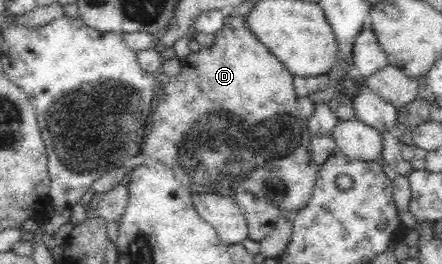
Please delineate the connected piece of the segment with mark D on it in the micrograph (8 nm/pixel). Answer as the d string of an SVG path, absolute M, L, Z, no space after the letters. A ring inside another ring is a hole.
M228 16L223 18L223 26L214 33L214 41L210 48L202 48L198 52L191 51L185 56L181 64L181 72L173 76L168 84L163 84L157 98L157 108L150 113L147 119L146 139L140 152L147 161L161 161L174 173L175 178L188 190L189 193L201 195L204 193L216 193L220 196L231 197L238 193L249 192L269 205L274 205L279 210L299 211L309 204L316 183L319 167L312 162L310 155L310 139L307 120L302 119L297 110L298 96L294 90L294 76L291 75L283 64L269 52L257 37L246 27L245 16Z

